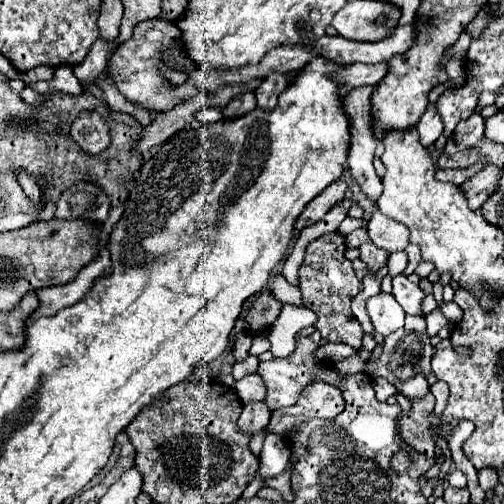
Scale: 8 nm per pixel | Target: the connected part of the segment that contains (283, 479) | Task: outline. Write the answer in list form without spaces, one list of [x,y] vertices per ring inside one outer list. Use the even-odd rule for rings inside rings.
[[[289,466],[281,476],[267,480],[267,486],[279,490],[285,500],[293,500],[293,492],[291,492],[291,488],[289,488],[289,476],[291,476],[291,466]]]

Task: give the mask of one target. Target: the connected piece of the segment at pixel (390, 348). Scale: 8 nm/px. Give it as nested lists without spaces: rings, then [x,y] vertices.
[[[407,316],[405,326],[385,338],[383,354],[379,356],[379,360],[365,362],[365,372],[369,376],[383,376],[401,394],[405,394],[409,398],[421,398],[429,392],[427,376],[431,374],[431,356],[433,356],[433,346],[425,332],[425,318],[423,316]]]

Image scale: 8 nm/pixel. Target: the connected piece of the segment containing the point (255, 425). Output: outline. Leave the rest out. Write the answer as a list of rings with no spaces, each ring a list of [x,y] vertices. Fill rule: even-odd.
[[[253,402],[253,404],[247,404],[237,420],[237,428],[239,432],[247,432],[249,436],[255,436],[259,434],[263,428],[267,428],[269,424],[269,416],[271,416],[271,410],[267,408],[265,402]]]

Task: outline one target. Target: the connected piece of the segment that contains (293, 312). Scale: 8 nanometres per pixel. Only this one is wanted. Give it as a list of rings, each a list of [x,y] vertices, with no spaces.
[[[283,304],[283,310],[275,322],[275,326],[269,332],[271,352],[275,358],[285,358],[291,350],[295,350],[295,336],[299,330],[313,326],[317,320],[315,312],[303,308],[303,306],[291,306]]]

